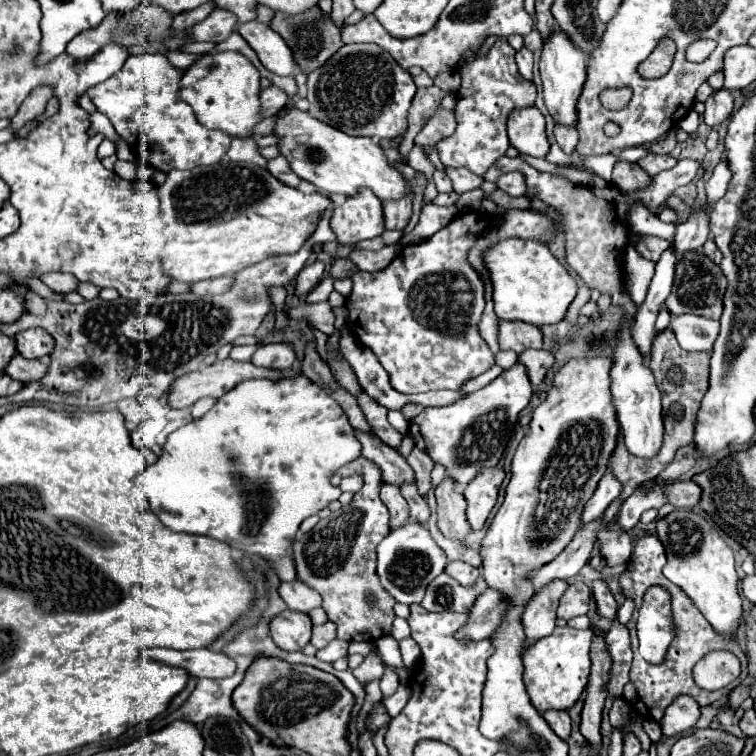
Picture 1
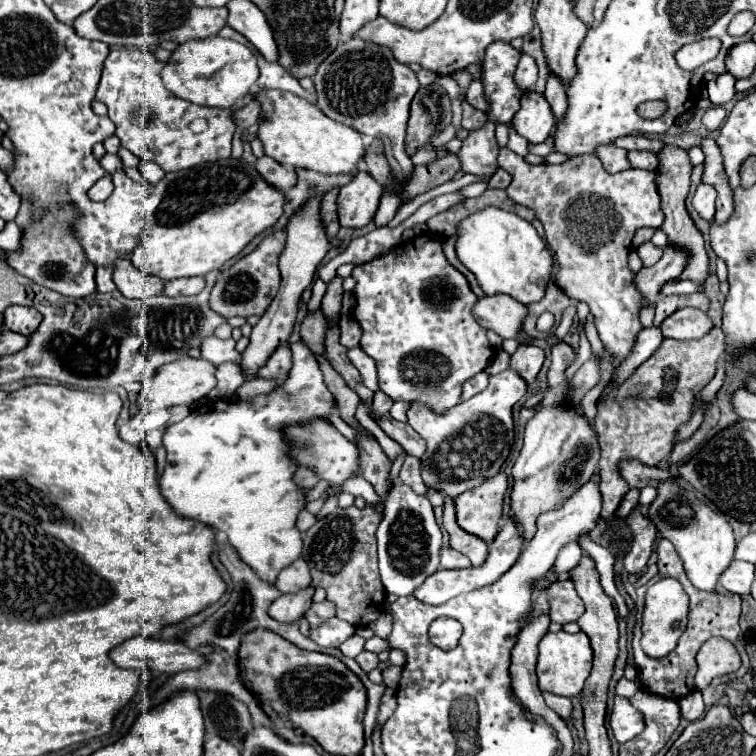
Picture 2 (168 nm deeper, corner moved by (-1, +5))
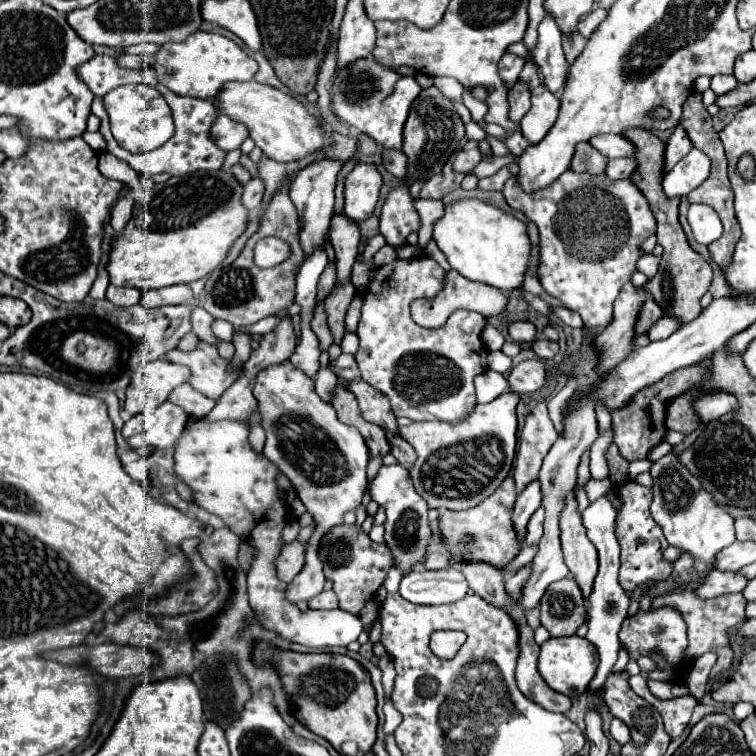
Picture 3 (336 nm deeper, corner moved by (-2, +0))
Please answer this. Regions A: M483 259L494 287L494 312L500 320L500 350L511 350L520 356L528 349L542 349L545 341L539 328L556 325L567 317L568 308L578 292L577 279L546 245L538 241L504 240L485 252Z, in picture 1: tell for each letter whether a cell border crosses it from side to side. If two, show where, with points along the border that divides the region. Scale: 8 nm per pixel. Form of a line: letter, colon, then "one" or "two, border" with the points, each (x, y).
A: two, border (500, 320), (518, 320), (538, 328)

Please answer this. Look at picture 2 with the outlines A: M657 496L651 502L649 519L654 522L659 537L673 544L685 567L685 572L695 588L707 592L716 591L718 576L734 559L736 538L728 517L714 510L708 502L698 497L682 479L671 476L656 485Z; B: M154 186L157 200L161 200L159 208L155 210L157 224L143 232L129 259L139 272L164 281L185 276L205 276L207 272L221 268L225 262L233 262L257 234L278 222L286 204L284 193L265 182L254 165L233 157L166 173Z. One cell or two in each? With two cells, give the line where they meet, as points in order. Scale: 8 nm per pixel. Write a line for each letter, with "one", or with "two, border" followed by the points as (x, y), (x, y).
A: one
B: one

